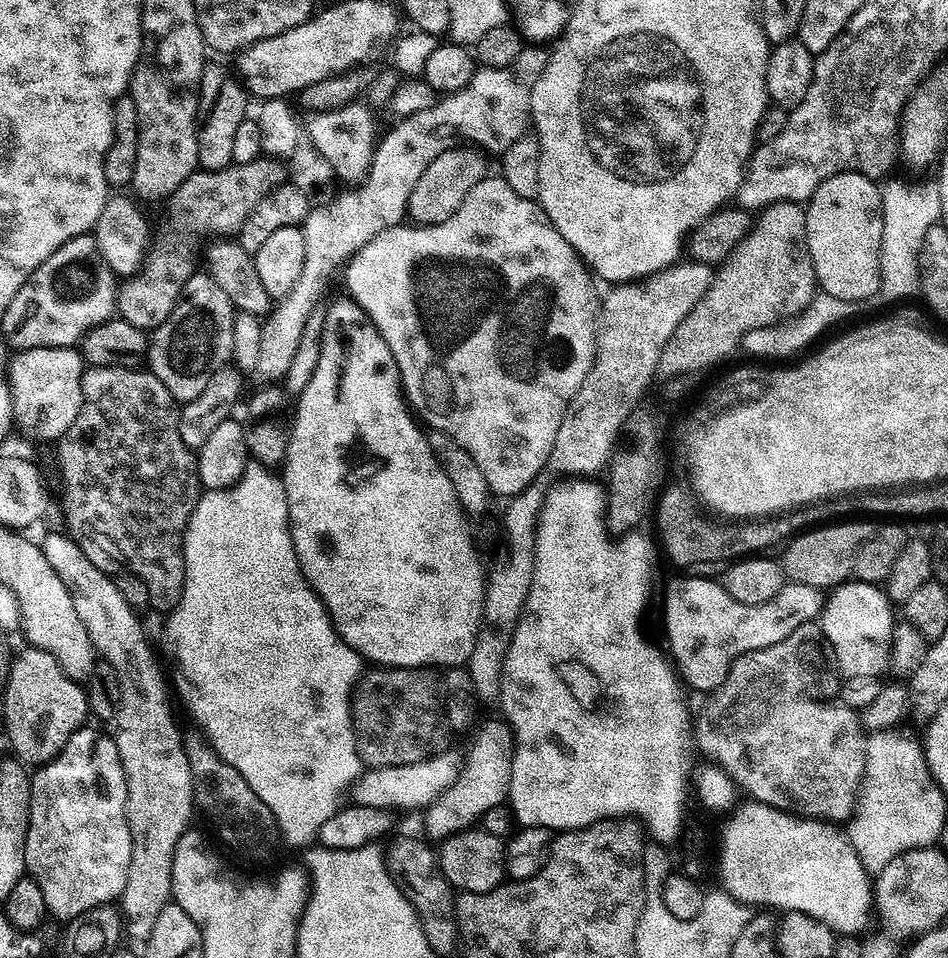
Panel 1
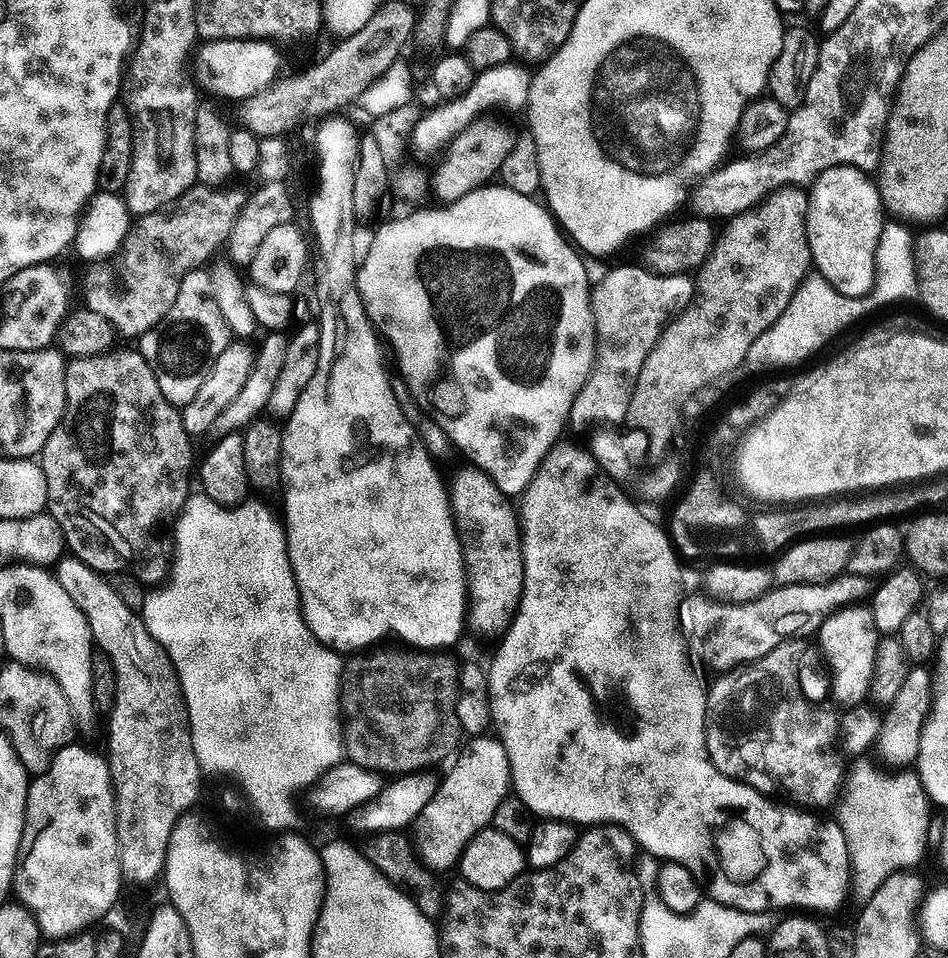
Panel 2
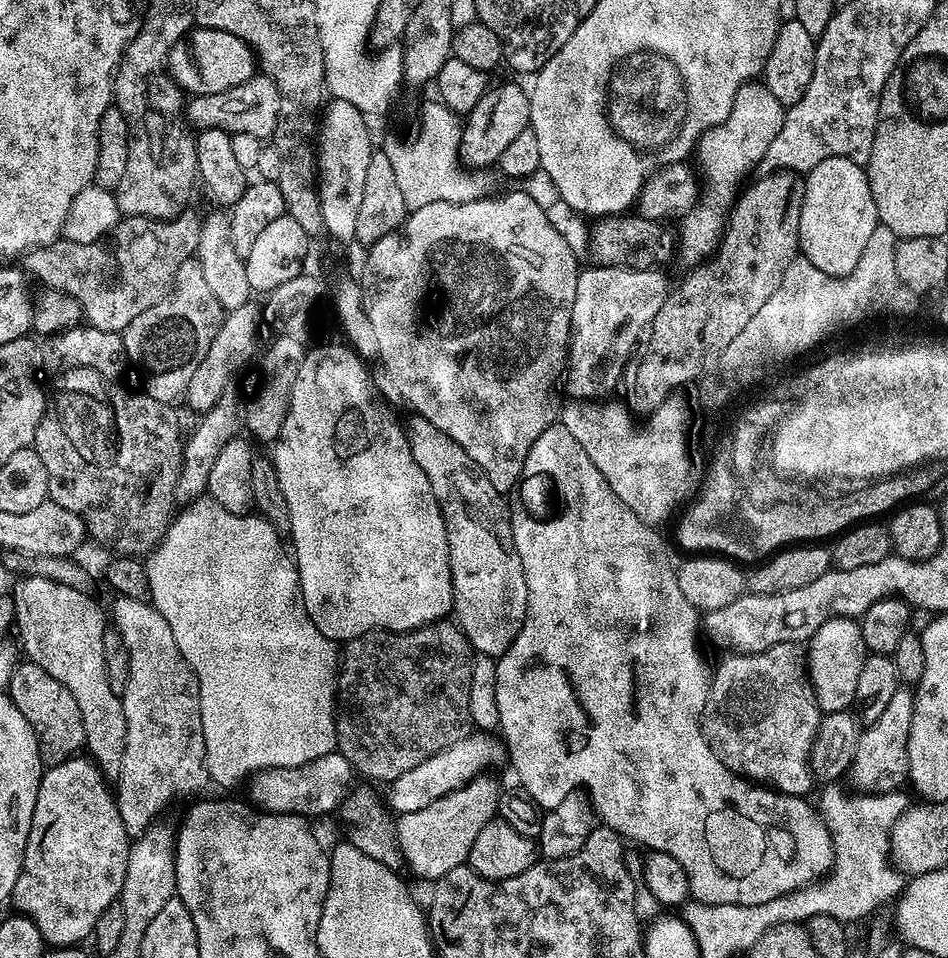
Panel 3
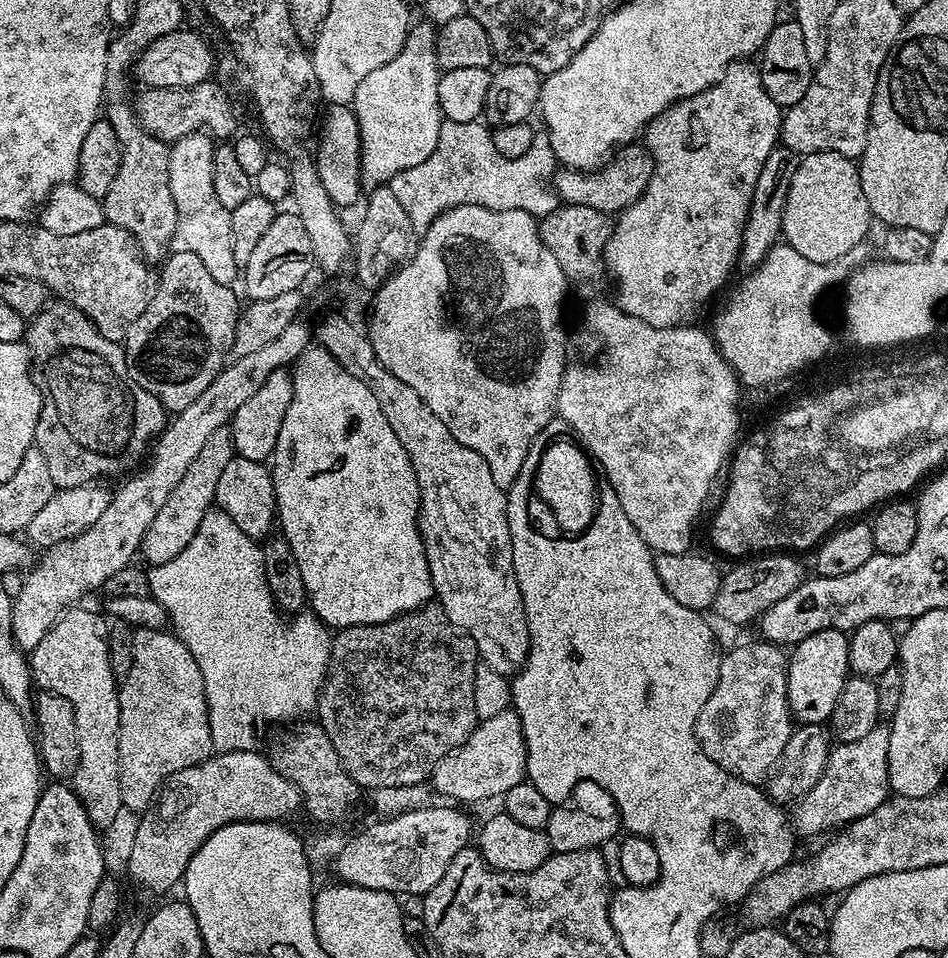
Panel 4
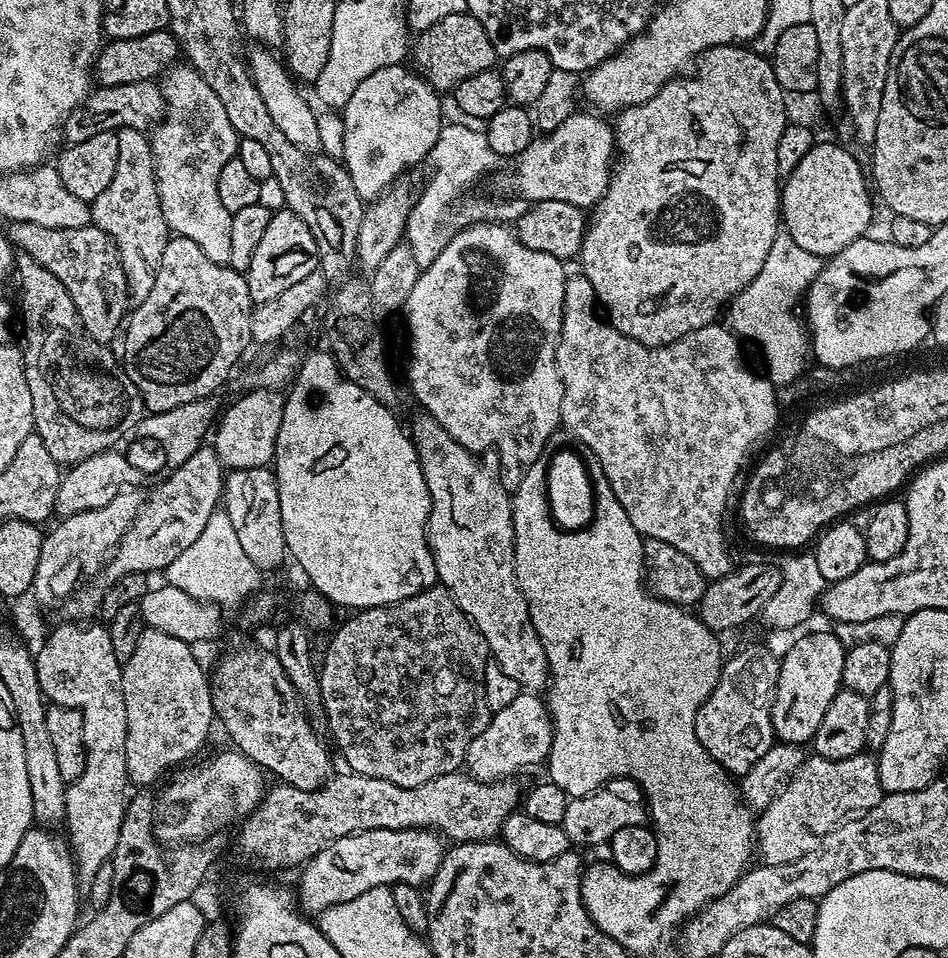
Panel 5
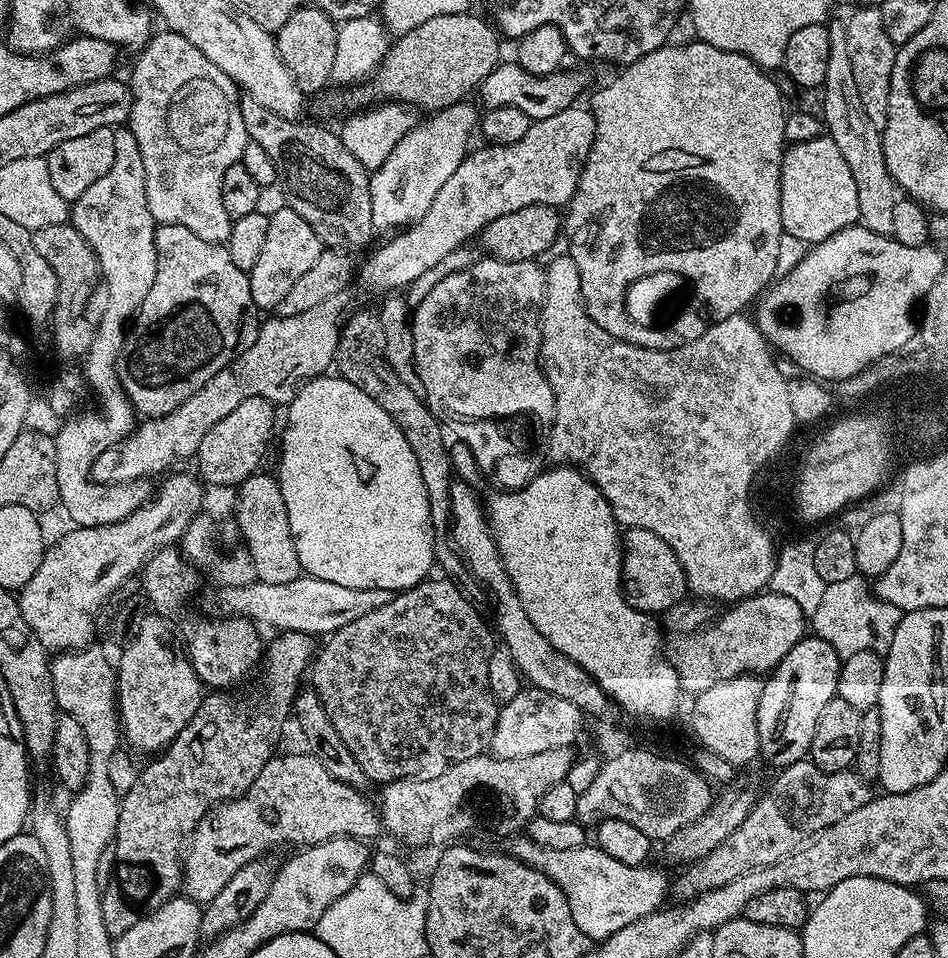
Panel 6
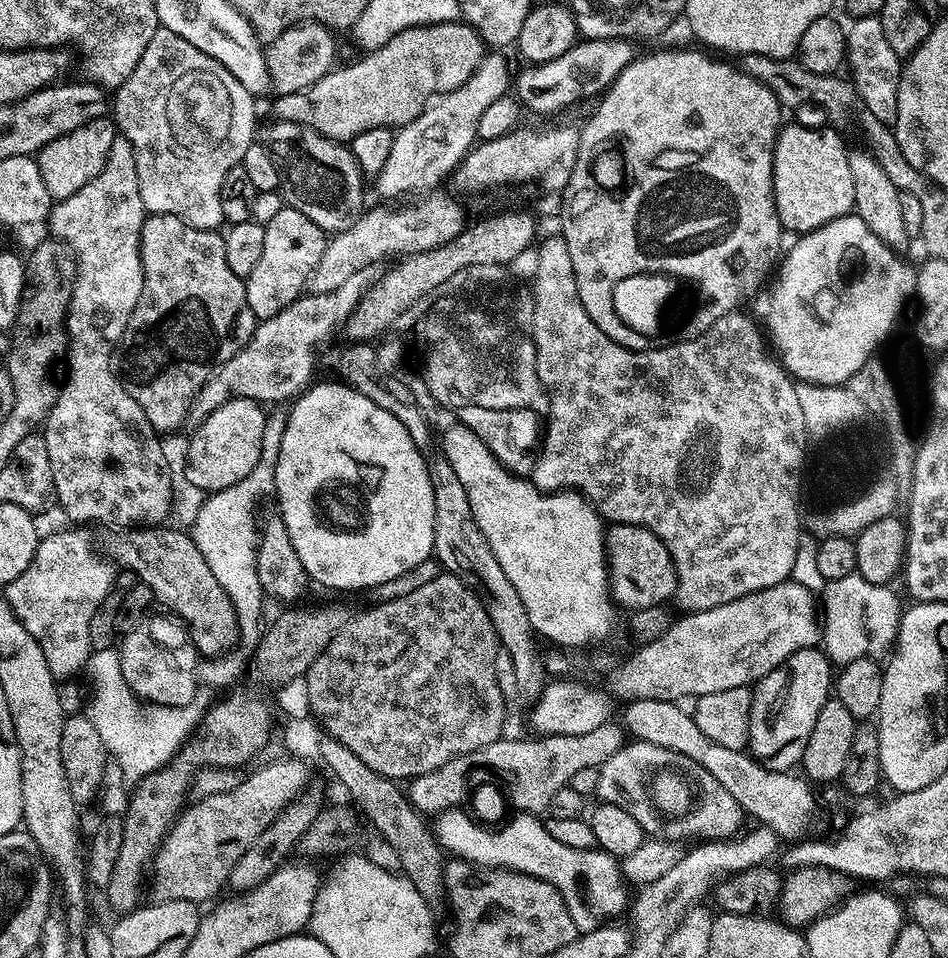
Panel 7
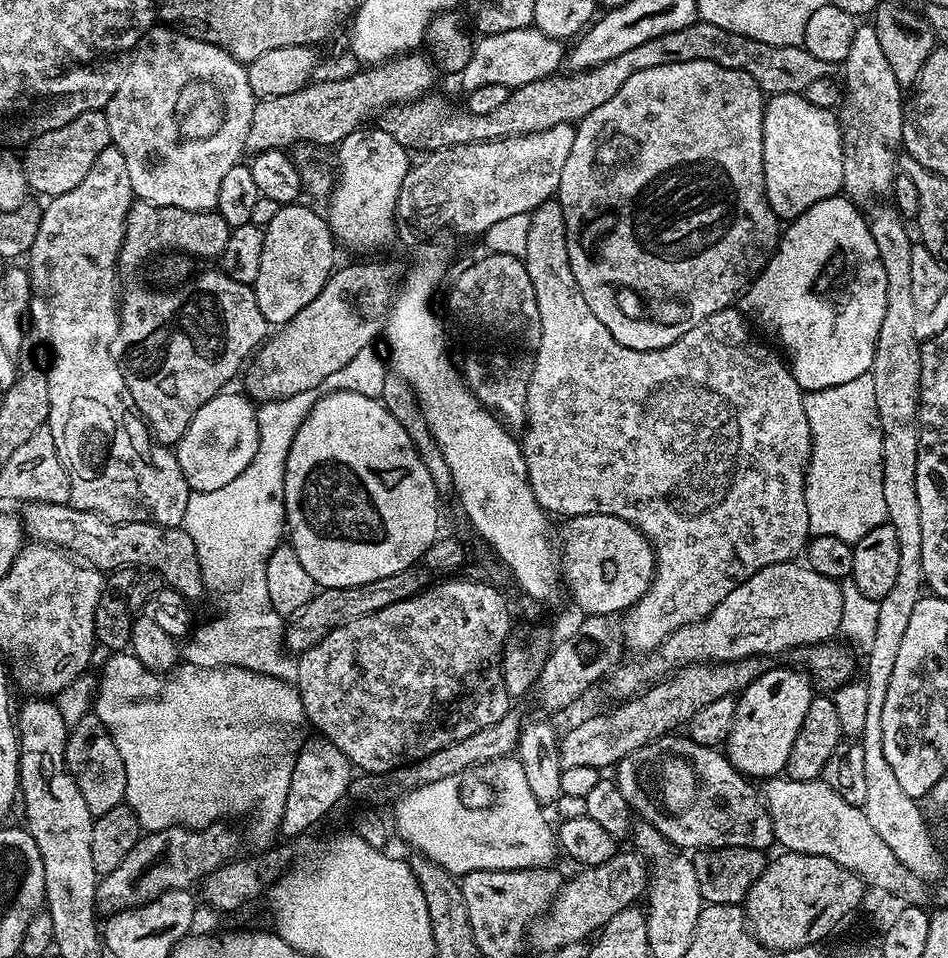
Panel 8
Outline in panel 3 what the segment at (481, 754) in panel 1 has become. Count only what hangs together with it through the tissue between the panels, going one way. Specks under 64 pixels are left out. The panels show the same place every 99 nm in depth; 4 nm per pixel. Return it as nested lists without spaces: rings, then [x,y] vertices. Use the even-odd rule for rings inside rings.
[[[479,776],[458,790],[422,806],[422,810],[403,813],[395,821],[394,828],[402,834],[402,860],[416,876],[435,882],[442,879],[450,870],[467,861],[470,848],[486,822],[492,820],[498,810],[498,788]]]

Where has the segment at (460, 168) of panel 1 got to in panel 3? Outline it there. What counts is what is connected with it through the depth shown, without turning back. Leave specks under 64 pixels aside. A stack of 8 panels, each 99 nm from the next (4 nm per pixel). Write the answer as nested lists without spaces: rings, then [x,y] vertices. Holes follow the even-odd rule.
[[[493,83],[478,98],[478,106],[467,113],[463,121],[464,134],[461,138],[461,155],[463,161],[476,168],[495,165],[500,159],[502,150],[522,130],[530,127],[530,102],[528,92],[520,84]]]

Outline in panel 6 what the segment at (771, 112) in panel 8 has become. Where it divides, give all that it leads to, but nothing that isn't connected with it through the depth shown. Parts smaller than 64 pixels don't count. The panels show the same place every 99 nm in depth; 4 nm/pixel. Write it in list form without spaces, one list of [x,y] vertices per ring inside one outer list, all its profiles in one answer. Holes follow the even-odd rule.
[[[825,134],[810,142],[792,144],[785,151],[780,171],[780,205],[785,233],[798,238],[805,246],[820,244],[859,221],[854,174],[850,174],[846,158],[842,158],[829,136]]]

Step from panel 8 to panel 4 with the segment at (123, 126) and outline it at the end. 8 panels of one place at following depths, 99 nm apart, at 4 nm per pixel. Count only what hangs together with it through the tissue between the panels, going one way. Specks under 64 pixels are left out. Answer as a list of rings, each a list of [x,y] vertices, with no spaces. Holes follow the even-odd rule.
[[[195,132],[171,141],[168,149],[168,173],[170,174],[170,194],[174,194],[176,207],[176,231],[179,239],[184,239],[183,247],[198,254],[202,266],[214,278],[229,286],[237,283],[241,275],[234,262],[234,230],[230,230],[232,214],[218,202],[214,194],[214,154],[216,144],[213,137],[204,132]]]

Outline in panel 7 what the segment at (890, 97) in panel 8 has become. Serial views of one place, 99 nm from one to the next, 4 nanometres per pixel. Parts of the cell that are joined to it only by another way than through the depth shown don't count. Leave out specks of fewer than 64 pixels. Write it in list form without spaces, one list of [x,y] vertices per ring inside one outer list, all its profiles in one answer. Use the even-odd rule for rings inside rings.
[[[862,16],[851,21],[846,28],[846,64],[852,67],[850,79],[855,84],[862,102],[884,124],[891,125],[898,110],[898,82],[902,57],[890,50],[879,16]]]

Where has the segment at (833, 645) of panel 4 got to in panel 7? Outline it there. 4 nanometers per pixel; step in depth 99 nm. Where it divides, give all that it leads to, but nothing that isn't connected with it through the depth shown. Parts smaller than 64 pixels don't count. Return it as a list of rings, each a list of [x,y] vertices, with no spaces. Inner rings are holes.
[[[819,647],[798,650],[790,654],[788,661],[770,670],[770,674],[757,680],[752,688],[747,751],[755,756],[765,768],[775,772],[792,772],[800,763],[802,754],[806,750],[806,742],[810,742],[810,734],[814,730],[814,718],[818,718],[818,710],[826,706],[833,688],[833,665]]]

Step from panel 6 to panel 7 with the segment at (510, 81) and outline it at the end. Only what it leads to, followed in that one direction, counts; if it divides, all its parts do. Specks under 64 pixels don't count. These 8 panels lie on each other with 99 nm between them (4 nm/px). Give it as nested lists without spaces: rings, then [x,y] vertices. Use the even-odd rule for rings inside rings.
[[[628,38],[577,39],[570,50],[566,50],[566,54],[558,54],[558,58],[545,64],[524,66],[514,80],[515,95],[521,105],[532,112],[560,110],[580,98],[599,95],[627,64],[637,59],[638,52],[632,49],[632,44],[633,41]]]

